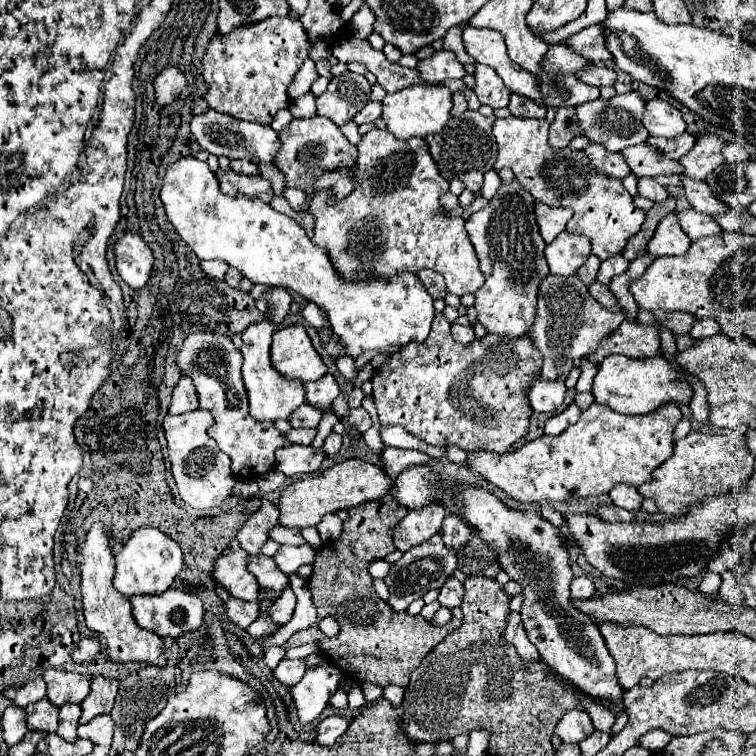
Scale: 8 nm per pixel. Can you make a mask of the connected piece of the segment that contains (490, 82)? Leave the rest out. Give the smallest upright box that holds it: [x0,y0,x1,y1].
[475,63,511,109]

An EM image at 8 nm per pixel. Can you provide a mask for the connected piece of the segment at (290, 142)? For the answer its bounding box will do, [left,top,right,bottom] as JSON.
[275,117,357,189]

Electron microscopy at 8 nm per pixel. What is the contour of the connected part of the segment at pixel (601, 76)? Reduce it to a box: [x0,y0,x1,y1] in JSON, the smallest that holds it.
[577,65,617,87]

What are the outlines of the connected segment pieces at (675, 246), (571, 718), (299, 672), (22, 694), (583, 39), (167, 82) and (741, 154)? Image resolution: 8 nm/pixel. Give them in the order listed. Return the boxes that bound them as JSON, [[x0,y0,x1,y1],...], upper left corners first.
[[647,213,689,257],[555,709,595,743],[273,659,305,687],[13,677,45,707],[565,25,611,63],[153,67,187,105],[723,143,751,163]]

